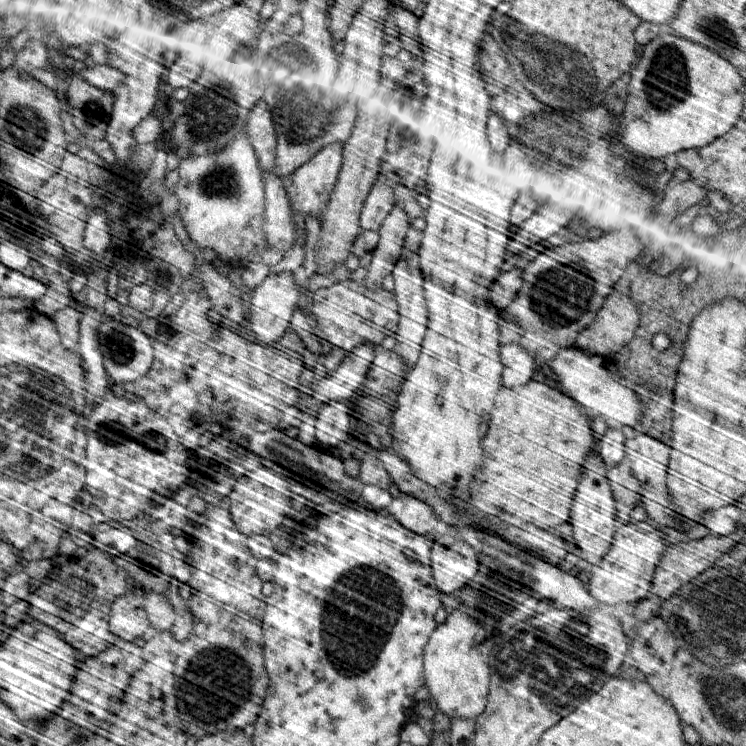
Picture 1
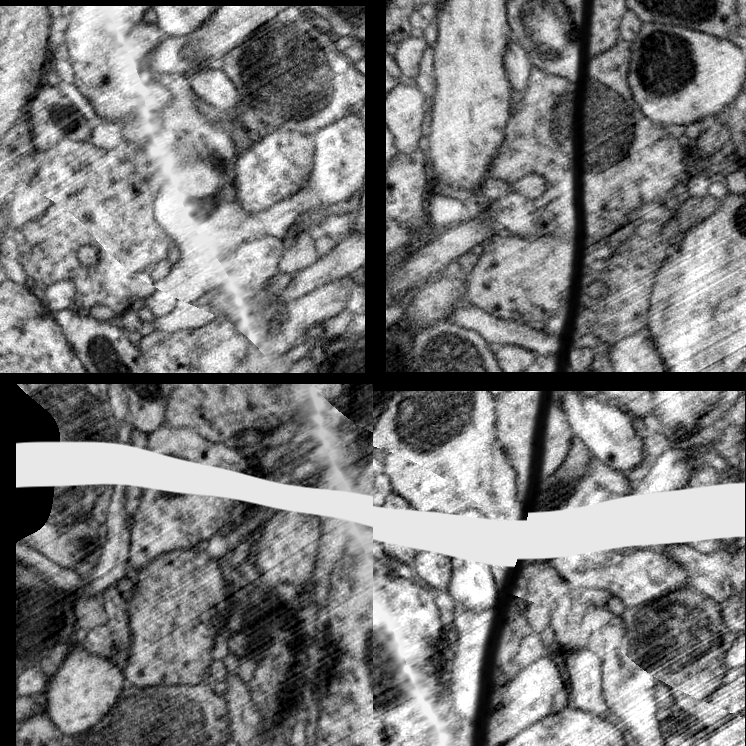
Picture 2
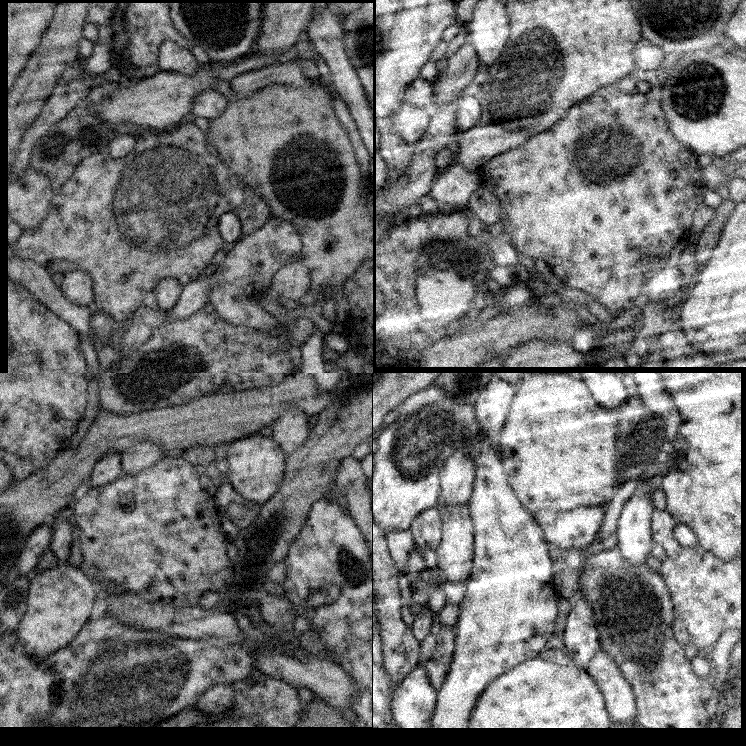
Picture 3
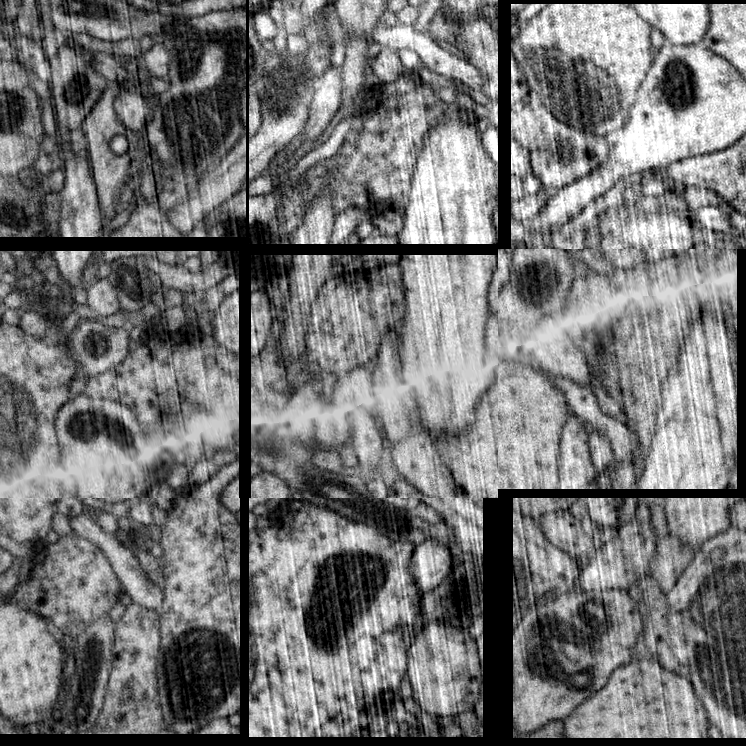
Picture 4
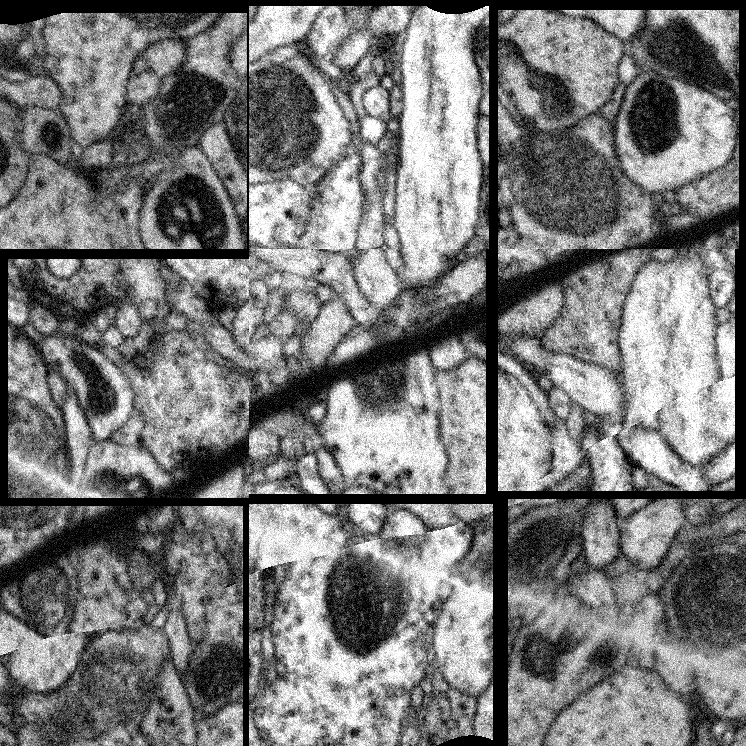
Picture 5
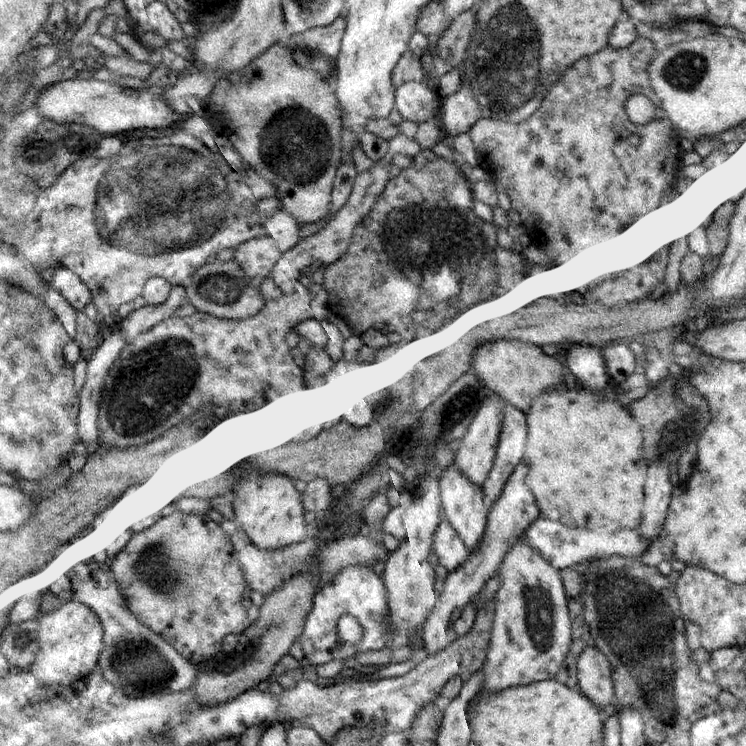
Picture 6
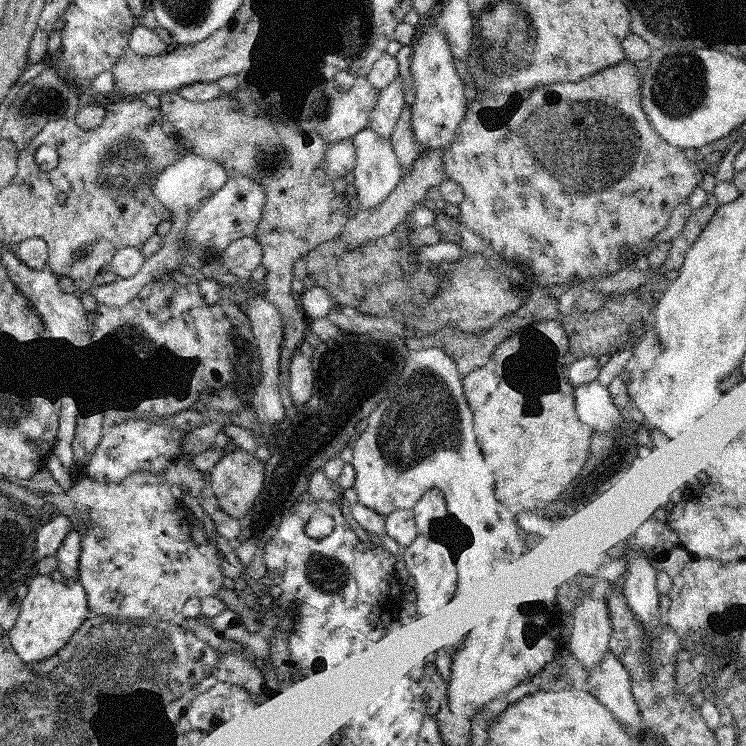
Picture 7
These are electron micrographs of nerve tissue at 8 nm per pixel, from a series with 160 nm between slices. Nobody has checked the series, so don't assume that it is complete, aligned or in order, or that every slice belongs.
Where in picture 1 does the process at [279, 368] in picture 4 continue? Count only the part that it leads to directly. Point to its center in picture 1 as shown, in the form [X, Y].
[200, 369]

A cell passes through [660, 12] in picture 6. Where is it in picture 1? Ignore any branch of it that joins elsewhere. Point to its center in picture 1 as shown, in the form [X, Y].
[723, 1]

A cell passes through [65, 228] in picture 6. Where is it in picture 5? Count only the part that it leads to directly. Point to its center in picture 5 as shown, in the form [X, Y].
[94, 218]

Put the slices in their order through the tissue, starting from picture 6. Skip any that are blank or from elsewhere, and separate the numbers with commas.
6, 3, 7, 2, 5, 1, 4

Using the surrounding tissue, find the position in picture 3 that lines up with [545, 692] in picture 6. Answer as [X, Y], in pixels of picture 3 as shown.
[536, 673]

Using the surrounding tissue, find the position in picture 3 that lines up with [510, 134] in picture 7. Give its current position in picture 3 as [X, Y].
[539, 151]

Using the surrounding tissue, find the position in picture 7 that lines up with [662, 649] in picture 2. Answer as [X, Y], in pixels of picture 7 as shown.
[701, 656]

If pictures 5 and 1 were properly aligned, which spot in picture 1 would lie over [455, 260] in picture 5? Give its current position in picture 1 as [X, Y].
[490, 236]

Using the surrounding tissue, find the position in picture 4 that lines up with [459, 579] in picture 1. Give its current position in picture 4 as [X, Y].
[442, 563]

